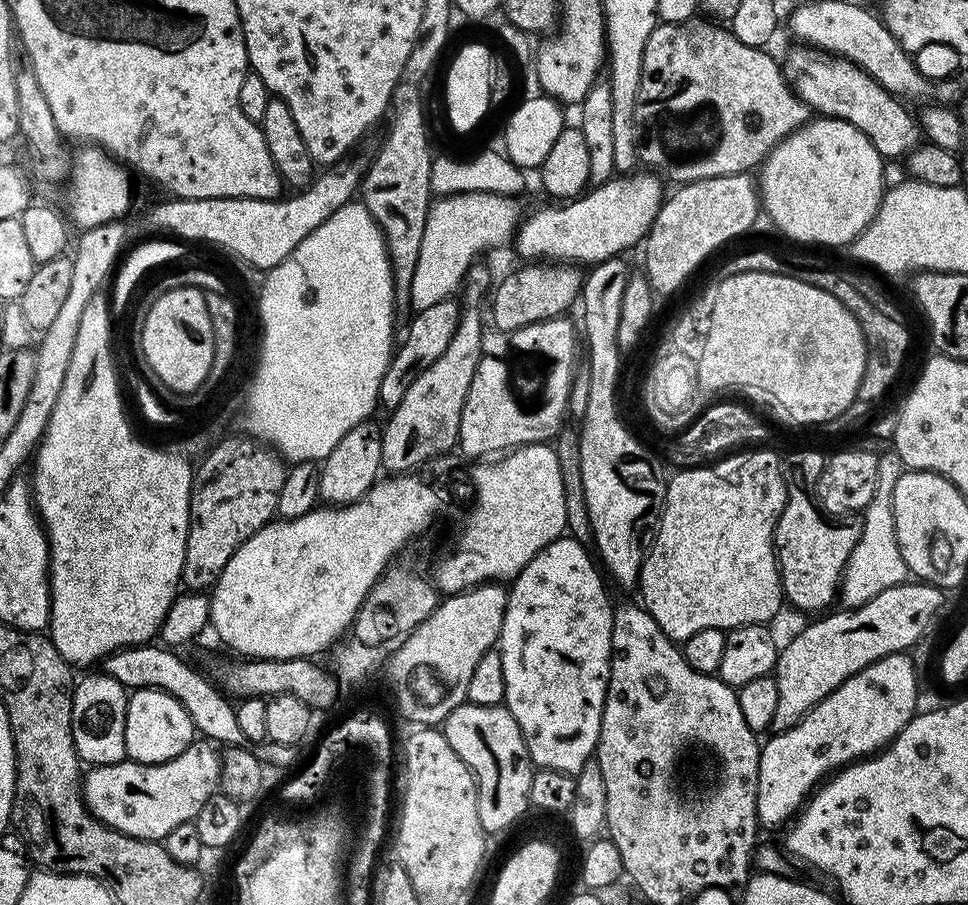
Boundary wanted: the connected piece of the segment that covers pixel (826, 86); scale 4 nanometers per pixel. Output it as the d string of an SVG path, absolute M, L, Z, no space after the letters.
M807 46L795 47L789 50L788 57L783 57L784 77L787 78L789 86L792 87L792 93L809 110L824 118L850 122L850 126L862 130L862 134L866 134L866 138L870 138L870 142L874 142L874 150L878 150L885 158L904 158L909 152L920 147L922 129L917 117L913 113L911 116L903 108L905 105L892 93L887 92L877 80L870 78L870 74L863 72L854 62L843 60L841 56L833 56L831 52L822 52L818 48Z

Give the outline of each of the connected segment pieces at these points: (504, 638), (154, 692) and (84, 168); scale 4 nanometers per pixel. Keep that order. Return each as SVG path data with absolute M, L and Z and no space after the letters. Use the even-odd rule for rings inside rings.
M565 534L560 539L547 544L534 558L530 558L528 565L516 575L516 579L511 581L508 588L508 601L506 602L506 610L502 618L502 630L498 641L498 651L502 658L502 674L506 674L506 694L504 695L503 707L508 709L508 712L514 718L514 722L518 722L520 733L528 747L528 756L532 759L536 768L549 768L550 770L562 770L563 772L577 774L588 760L593 759L596 751L596 743L600 737L604 699L608 689L610 662L612 661L612 613L614 604L613 601L608 601L608 592L604 589L603 579L605 580L605 577L594 559L593 553L579 540Z
M142 688L133 691L128 698L126 710L126 750L127 759L140 764L161 764L178 758L182 750L194 743L194 725L190 714L170 694L162 689Z
M95 146L81 147L81 152L71 157L71 167L66 179L72 187L72 197L68 200L67 211L77 229L97 228L111 224L114 220L124 220L128 207L132 204L132 180L129 169L111 159L108 153ZM129 176L129 177L128 177ZM72 211L72 216L71 212ZM76 223L76 224L75 224Z

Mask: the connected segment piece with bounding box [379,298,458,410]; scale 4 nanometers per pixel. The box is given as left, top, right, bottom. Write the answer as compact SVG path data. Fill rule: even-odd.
M452 298L434 302L434 306L426 306L426 310L413 315L413 320L409 322L408 329L404 332L404 341L401 344L399 341L393 358L388 364L386 374L382 378L379 403L383 407L385 404L385 409L396 408L398 402L402 402L402 394L406 394L410 382L414 382L414 378L418 378L418 374L422 374L422 370L434 366L434 362L438 362L438 358L442 358L442 350L446 350L446 346L450 346L450 338L454 338L454 330L458 323L456 302Z

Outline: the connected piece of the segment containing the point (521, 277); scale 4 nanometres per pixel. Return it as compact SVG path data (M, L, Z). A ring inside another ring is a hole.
M528 262L525 268L512 272L495 285L492 296L492 320L505 334L517 332L522 326L563 317L568 307L575 305L584 287L579 267L568 262Z

